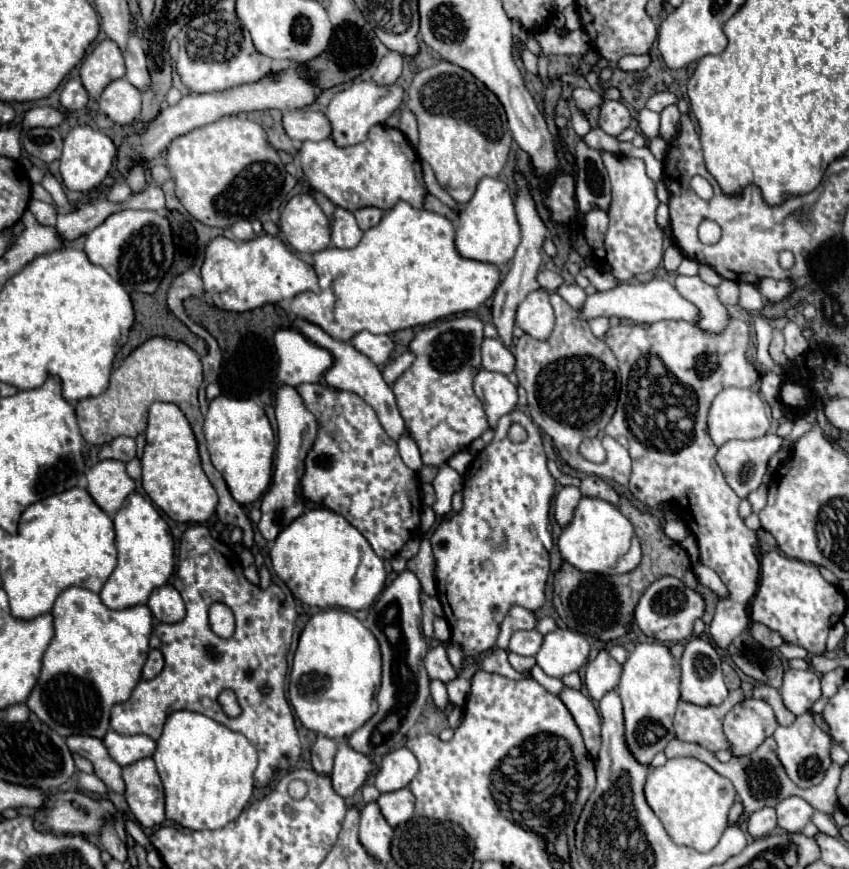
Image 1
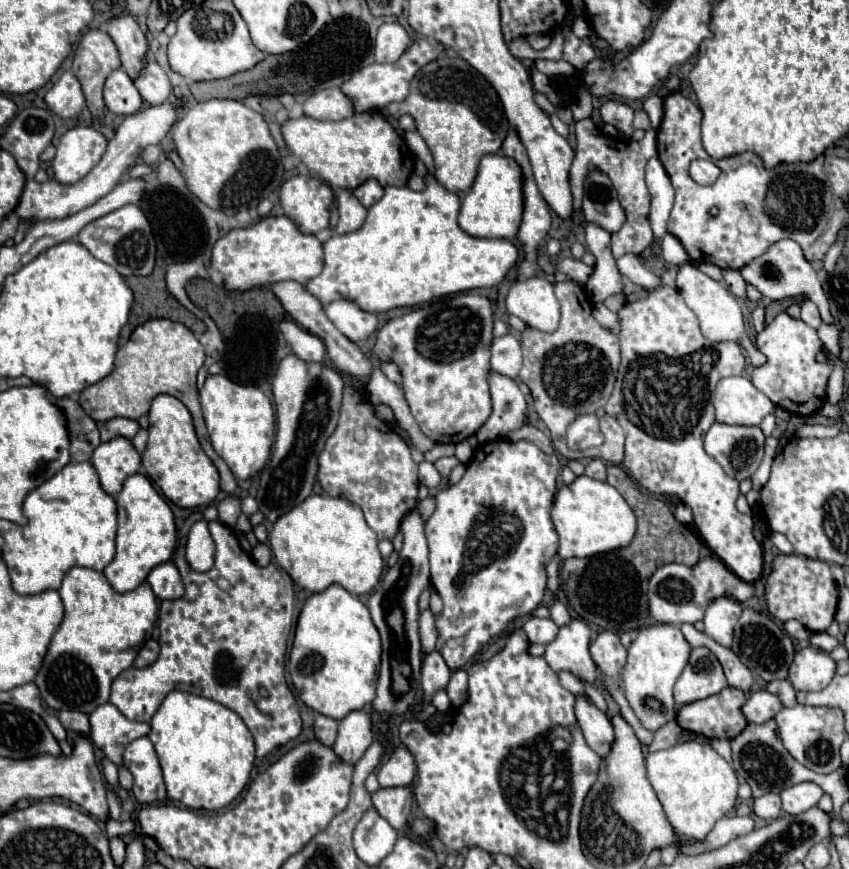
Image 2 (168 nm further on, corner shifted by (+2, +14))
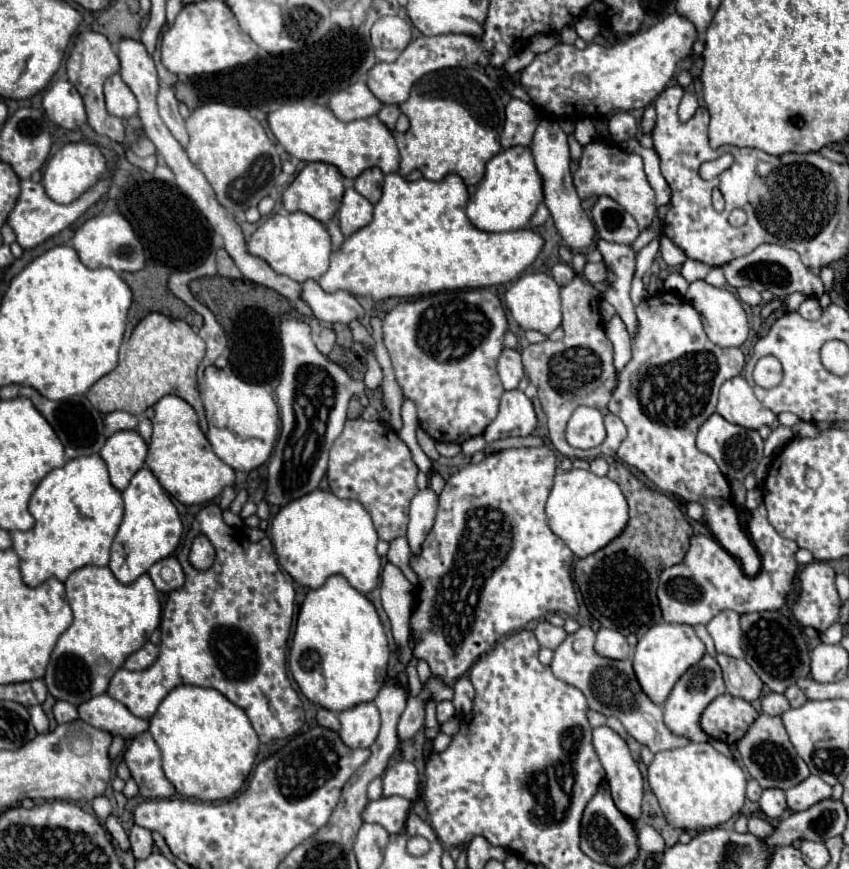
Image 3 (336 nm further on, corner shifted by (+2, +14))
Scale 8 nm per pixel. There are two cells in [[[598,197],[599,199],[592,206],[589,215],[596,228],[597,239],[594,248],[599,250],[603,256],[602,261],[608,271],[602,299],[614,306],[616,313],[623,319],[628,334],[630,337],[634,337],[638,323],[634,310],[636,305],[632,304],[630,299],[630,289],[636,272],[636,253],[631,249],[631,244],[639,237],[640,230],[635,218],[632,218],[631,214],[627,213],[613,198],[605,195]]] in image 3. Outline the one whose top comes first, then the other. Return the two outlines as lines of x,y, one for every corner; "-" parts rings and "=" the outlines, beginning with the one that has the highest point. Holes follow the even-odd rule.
598,196
590,210
590,220
596,228
596,237
618,244
633,244
640,230
635,218
627,213
613,198
=
603,238
596,239
594,248
603,256
602,261
608,271
602,299
614,306
628,334
634,337
638,323
634,310
636,305
630,299
630,289
636,272
636,253
631,245
609,242

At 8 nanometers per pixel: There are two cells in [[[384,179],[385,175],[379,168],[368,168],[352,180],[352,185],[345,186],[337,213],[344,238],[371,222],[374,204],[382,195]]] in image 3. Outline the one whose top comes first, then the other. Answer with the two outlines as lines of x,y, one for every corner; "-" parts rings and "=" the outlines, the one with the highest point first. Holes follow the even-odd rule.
368,168
352,180
352,186
374,205
381,198
384,179
385,175
379,168
=
352,185
345,186
344,196
338,208
338,224
344,238
367,226
373,219
374,205
356,192

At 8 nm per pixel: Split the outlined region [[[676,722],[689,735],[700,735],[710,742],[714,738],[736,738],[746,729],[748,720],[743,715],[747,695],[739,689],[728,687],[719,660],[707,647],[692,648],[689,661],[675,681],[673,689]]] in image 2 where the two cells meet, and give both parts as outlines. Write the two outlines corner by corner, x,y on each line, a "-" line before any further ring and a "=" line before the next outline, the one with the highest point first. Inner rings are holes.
707,647
692,648
689,661
674,684
675,713
686,704
719,694
724,688
728,688
728,683
719,660
=
724,688
719,694
704,698
698,702
686,704
679,713
676,713
676,722
682,731
688,731
689,735
700,735
710,742
714,738
725,738
727,740
736,738
746,729
748,720
743,715
743,705
747,700
747,695
736,688

